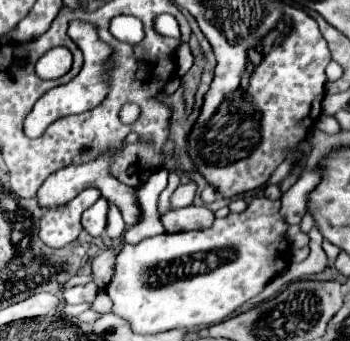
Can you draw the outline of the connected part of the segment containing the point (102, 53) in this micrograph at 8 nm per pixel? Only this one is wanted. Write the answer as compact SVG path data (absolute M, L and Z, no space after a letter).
M73 21L69 25L69 37L77 43L77 47L83 51L83 57L85 57L85 65L81 69L81 73L67 85L59 85L59 87L53 87L51 91L47 91L37 103L35 107L27 113L25 121L23 121L23 131L25 135L31 135L31 137L39 137L47 125L51 125L53 121L61 119L68 115L77 115L77 113L85 113L89 111L91 107L99 105L101 99L107 95L107 83L105 83L105 59L112 55L112 49L109 49L105 43L99 41L97 33L95 33L95 27L91 23L81 23L81 21Z

